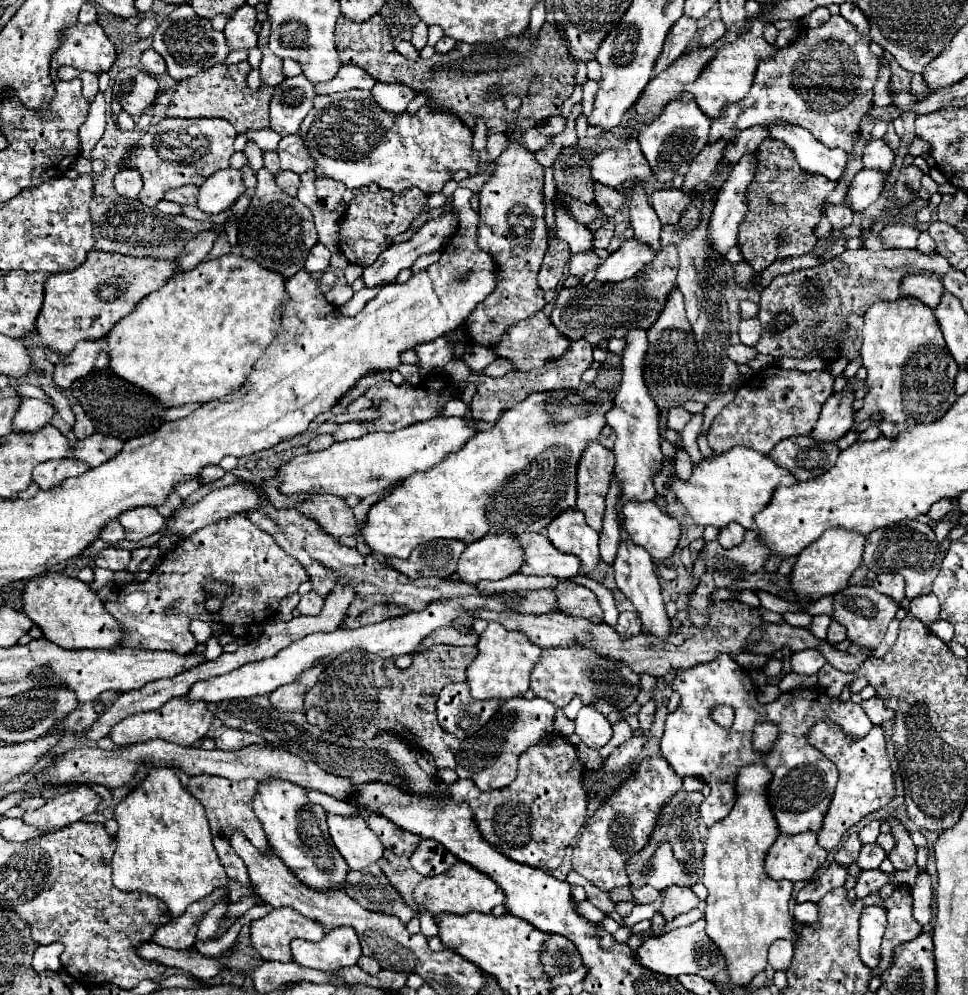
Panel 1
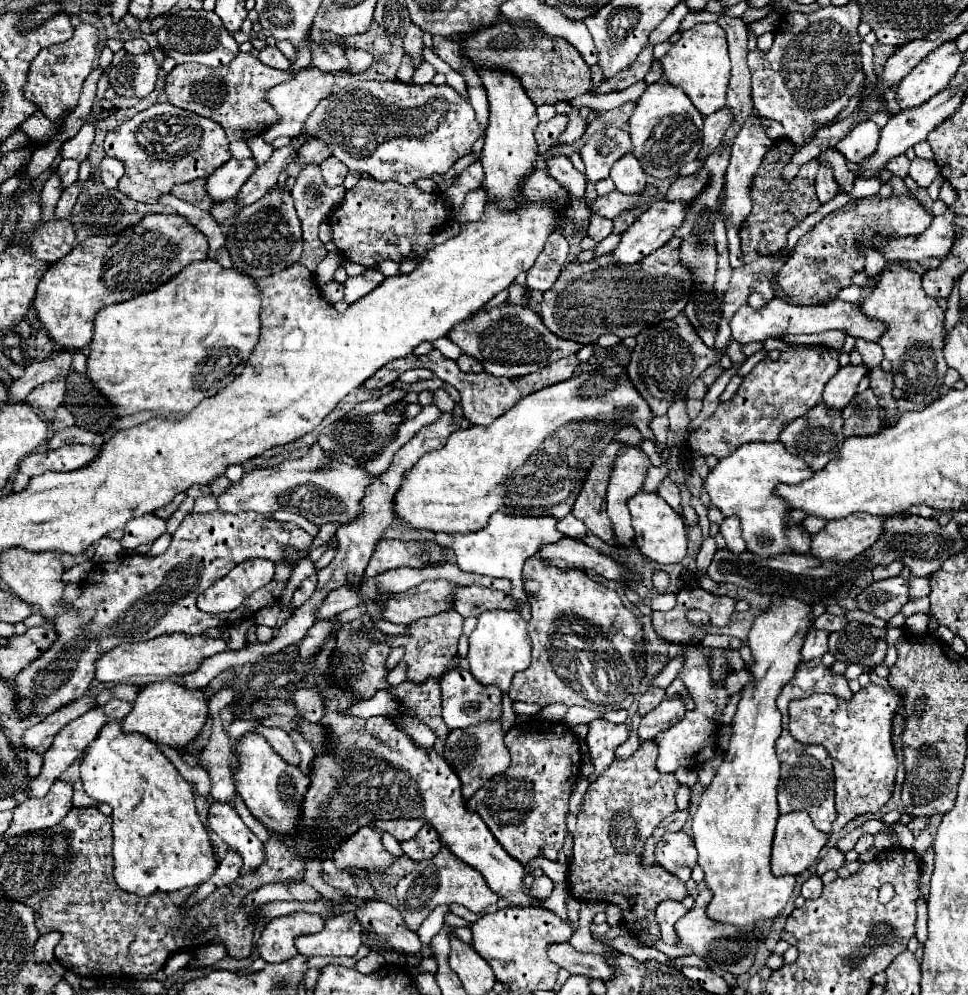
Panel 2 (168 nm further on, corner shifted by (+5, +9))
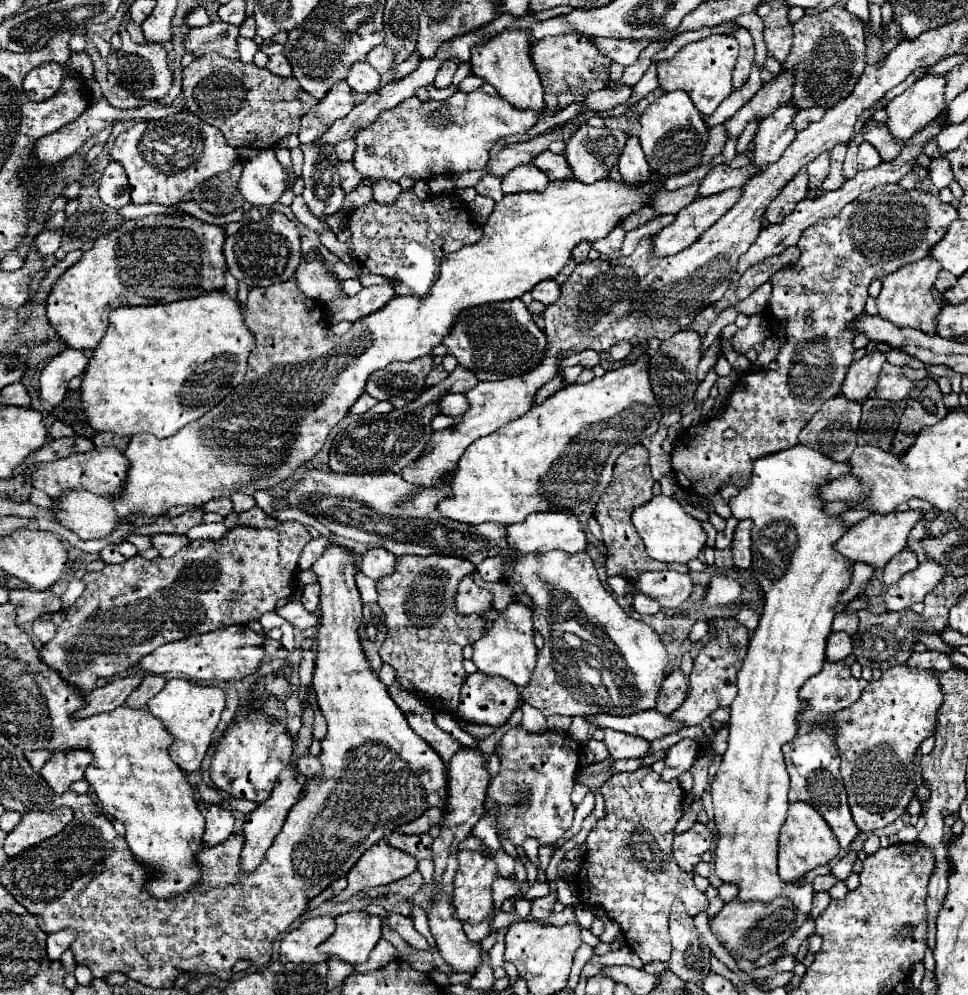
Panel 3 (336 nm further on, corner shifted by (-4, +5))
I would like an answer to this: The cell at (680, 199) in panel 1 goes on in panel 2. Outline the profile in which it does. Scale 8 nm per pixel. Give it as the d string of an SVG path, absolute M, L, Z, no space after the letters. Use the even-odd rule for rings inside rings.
M701 167L695 175L689 177L679 177L675 183L671 183L669 191L667 191L667 201L693 201L695 197L701 195L701 191L707 187L709 183L709 171L705 167Z

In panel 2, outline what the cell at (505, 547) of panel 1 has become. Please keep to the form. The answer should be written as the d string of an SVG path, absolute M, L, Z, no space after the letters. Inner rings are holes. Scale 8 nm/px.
M495 513L489 521L489 525L481 531L469 533L469 535L449 535L445 547L455 551L455 561L461 567L461 571L477 573L477 575L489 575L489 577L505 577L511 581L511 597L519 603L519 615L529 621L531 619L531 607L527 603L527 595L523 591L523 577L521 569L527 557L535 555L543 545L557 543L565 535L557 531L557 517L545 515L545 517L525 517L525 515L505 515Z

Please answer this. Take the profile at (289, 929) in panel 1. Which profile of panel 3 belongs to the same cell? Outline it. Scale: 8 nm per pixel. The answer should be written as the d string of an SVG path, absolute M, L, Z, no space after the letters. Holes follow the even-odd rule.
M312 917L306 919L298 929L286 933L280 941L282 963L320 963L328 961L326 955L318 953L318 945L334 933L334 917Z

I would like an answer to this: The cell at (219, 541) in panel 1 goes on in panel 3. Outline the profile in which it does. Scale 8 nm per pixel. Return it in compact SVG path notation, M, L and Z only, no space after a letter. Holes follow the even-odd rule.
M284 521L280 523L278 527L274 529L254 529L254 527L232 527L226 531L226 535L218 541L210 541L210 539L194 539L190 541L186 547L182 547L182 551L178 551L178 555L174 557L156 557L156 559L144 559L140 555L136 555L134 559L128 559L126 563L122 565L106 565L102 571L98 573L86 573L84 575L84 593L82 597L66 609L66 619L64 623L58 627L56 635L52 641L44 643L44 647L40 649L40 659L42 663L46 663L50 669L54 669L68 685L72 685L74 689L82 691L84 695L88 695L94 687L96 687L96 681L100 677L104 679L110 679L118 673L124 673L128 669L132 669L144 655L148 655L150 651L154 651L156 647L160 647L162 643L170 643L170 641L178 641L178 639L184 639L184 637L190 637L190 635L202 635L202 633L210 633L210 631L216 631L220 627L230 627L230 625L246 625L250 621L258 621L266 611L274 611L276 609L276 601L278 599L288 599L296 587L296 567L298 567L298 557L300 557L300 551L304 549L306 543L312 541L312 535L308 533L308 529L298 523L298 521Z

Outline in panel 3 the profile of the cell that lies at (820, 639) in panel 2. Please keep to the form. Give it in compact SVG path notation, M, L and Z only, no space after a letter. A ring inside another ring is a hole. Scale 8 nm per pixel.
M832 633L826 641L826 661L842 661L852 653L852 639L846 633Z

